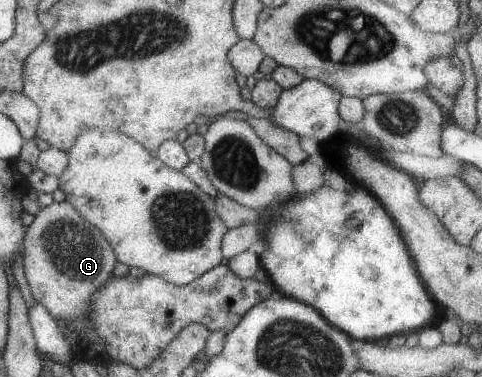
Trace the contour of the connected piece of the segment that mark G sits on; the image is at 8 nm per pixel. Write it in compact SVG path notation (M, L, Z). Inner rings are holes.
M65 199L53 201L33 212L32 223L22 240L22 261L25 278L32 297L57 321L71 332L83 334L92 295L112 276L116 256L107 239L80 217ZM75 329L75 331L74 331Z

